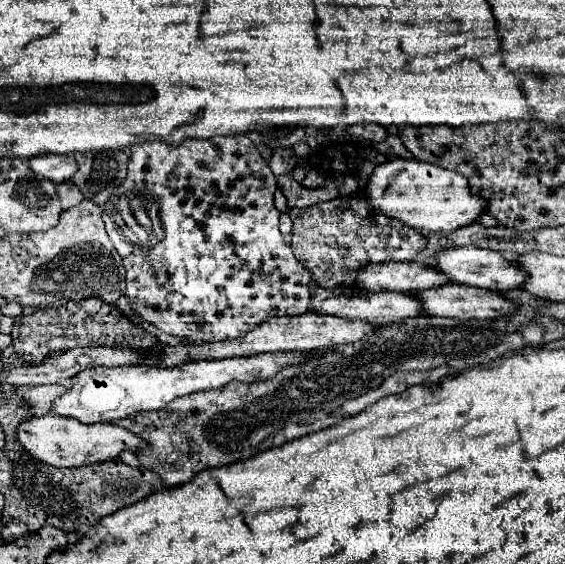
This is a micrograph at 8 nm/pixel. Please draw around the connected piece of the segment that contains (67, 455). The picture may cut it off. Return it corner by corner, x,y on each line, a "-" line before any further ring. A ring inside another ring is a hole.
54,413
24,419
18,425
16,441
24,447
24,451
28,455
32,455
34,459
40,459
42,463
54,465
54,467
80,467
80,465
88,465
88,463
108,461
108,459
116,459
122,449
138,451
142,447
146,447
146,443
142,439
138,439
132,431
122,429
114,423
82,425
70,417
58,417

